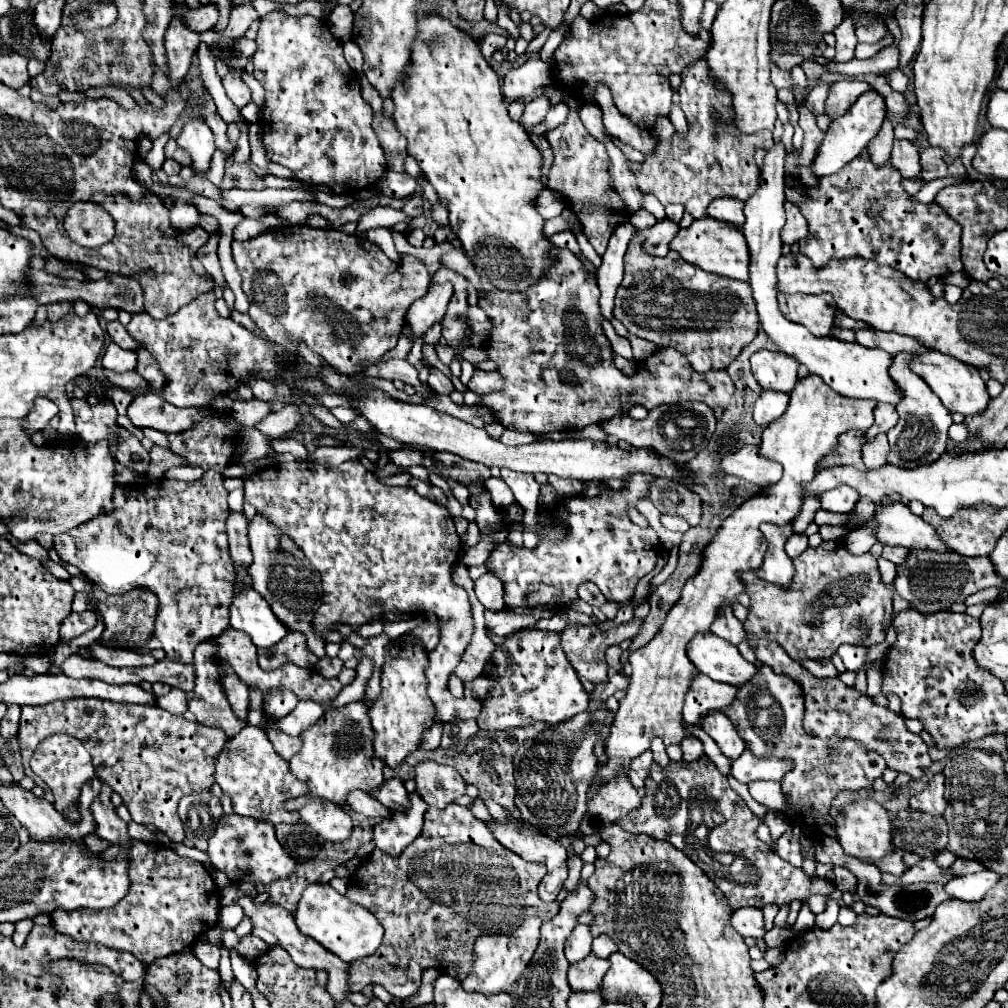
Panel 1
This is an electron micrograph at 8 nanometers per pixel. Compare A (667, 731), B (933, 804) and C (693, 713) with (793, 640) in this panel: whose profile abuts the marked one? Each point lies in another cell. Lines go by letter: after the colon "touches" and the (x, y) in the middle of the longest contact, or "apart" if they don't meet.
A: touches (741, 579)
B: apart
C: apart

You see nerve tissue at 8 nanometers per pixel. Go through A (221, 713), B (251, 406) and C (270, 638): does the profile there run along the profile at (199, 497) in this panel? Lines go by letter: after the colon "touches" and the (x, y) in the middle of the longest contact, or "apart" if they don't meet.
A: touches (197, 645)
B: apart
C: touches (229, 607)

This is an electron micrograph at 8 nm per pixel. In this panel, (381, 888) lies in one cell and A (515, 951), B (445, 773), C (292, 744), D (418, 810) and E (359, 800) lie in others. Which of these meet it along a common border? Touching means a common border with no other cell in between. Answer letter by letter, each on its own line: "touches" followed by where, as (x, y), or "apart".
A: touches (495, 933)
B: touches (441, 808)
C: apart
D: touches (408, 844)
E: apart

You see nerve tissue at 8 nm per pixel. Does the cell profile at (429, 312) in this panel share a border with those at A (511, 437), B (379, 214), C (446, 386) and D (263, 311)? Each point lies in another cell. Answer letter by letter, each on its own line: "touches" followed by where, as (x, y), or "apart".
A: apart
B: apart
C: apart
D: touches (413, 302)

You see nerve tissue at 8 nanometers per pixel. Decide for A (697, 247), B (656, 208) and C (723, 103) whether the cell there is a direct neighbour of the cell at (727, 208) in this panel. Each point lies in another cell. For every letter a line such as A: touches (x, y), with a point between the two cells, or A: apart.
A: touches (723, 220)
B: apart
C: touches (721, 197)

